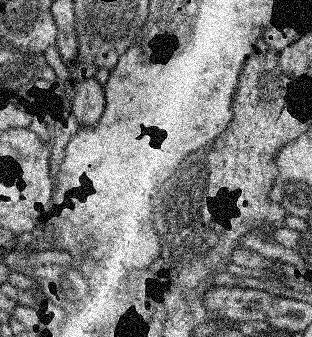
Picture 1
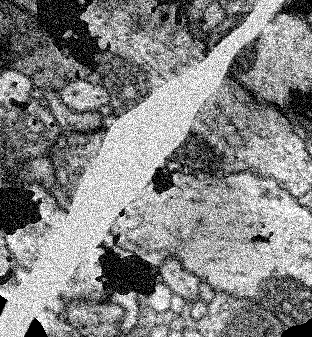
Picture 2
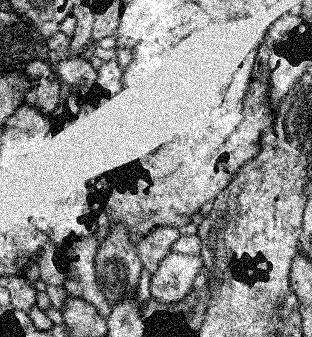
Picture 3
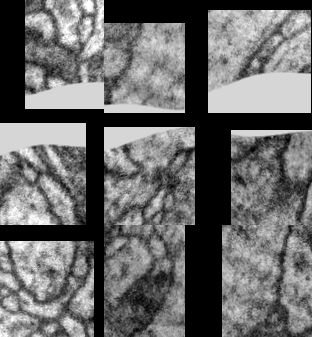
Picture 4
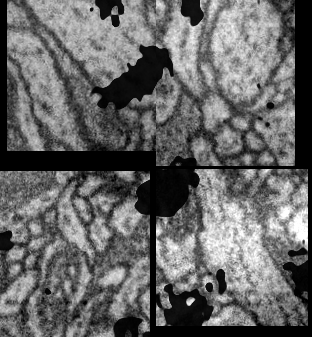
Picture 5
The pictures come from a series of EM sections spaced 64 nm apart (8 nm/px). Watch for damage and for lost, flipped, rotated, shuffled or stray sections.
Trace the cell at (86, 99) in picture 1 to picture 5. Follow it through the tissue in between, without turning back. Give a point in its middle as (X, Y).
(10, 302)

